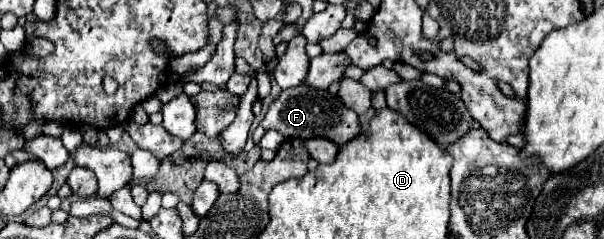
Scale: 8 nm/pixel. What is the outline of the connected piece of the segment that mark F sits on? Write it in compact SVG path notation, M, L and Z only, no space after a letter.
M295 86L291 90L283 90L283 94L271 104L263 122L253 130L253 142L259 144L261 136L267 130L279 130L285 138L329 138L335 144L345 144L361 132L359 116L345 108L337 96L329 96L325 90L311 90L307 86Z

